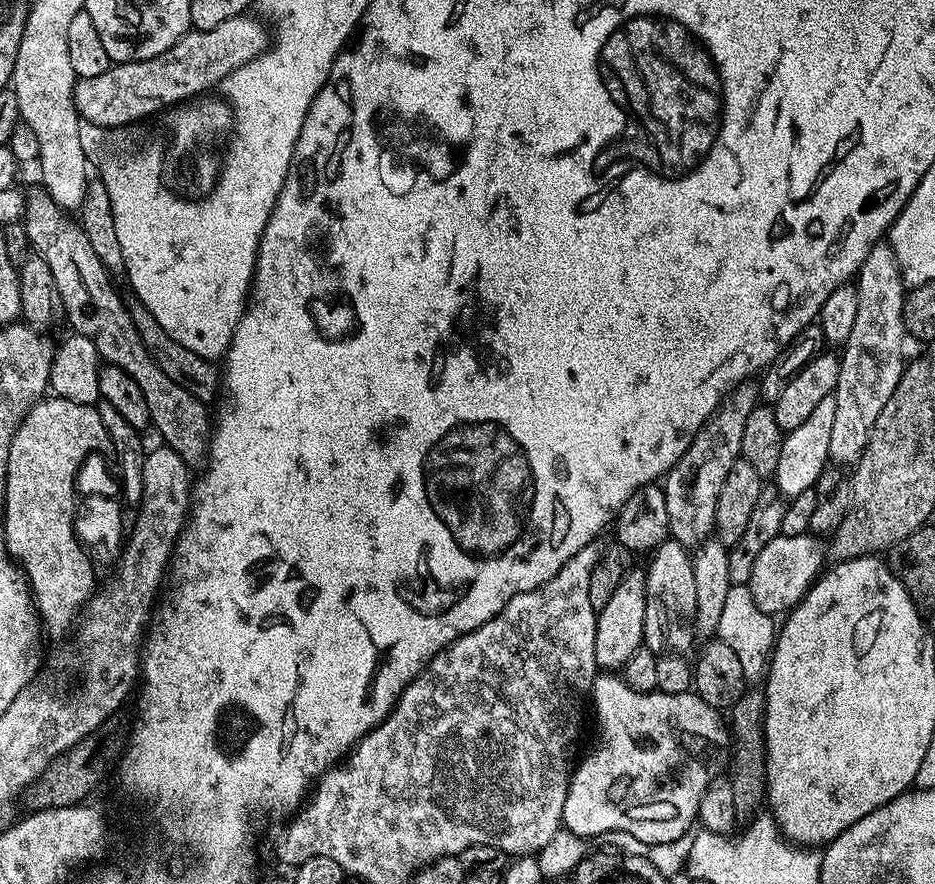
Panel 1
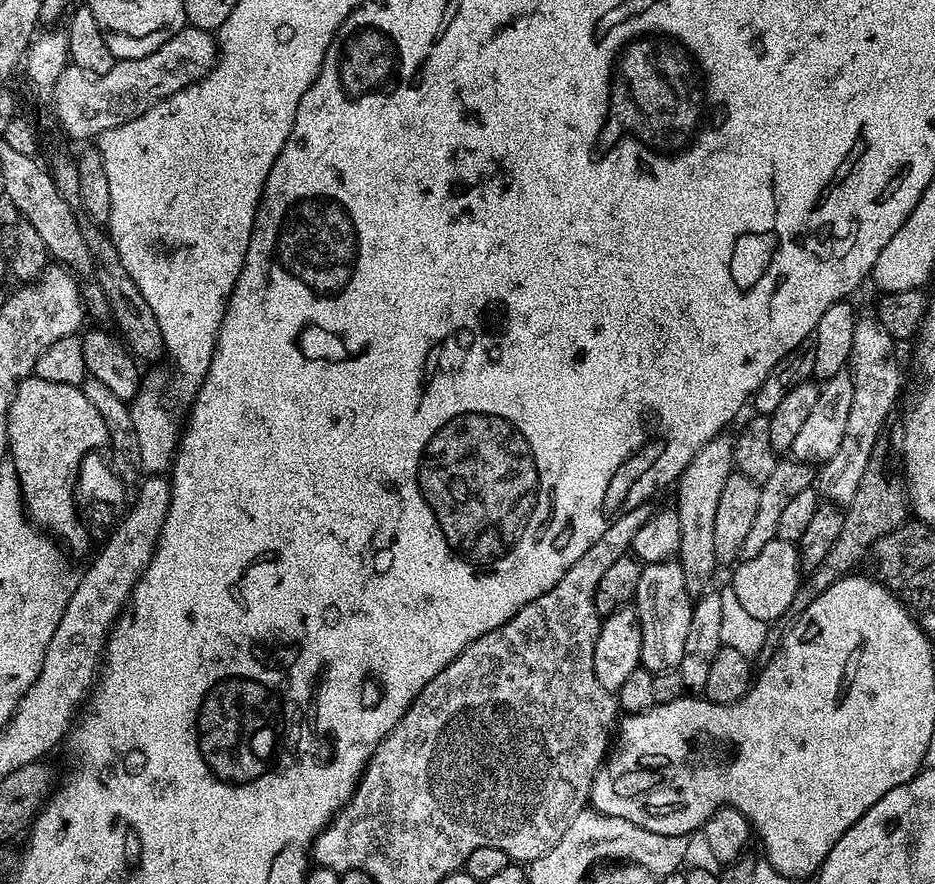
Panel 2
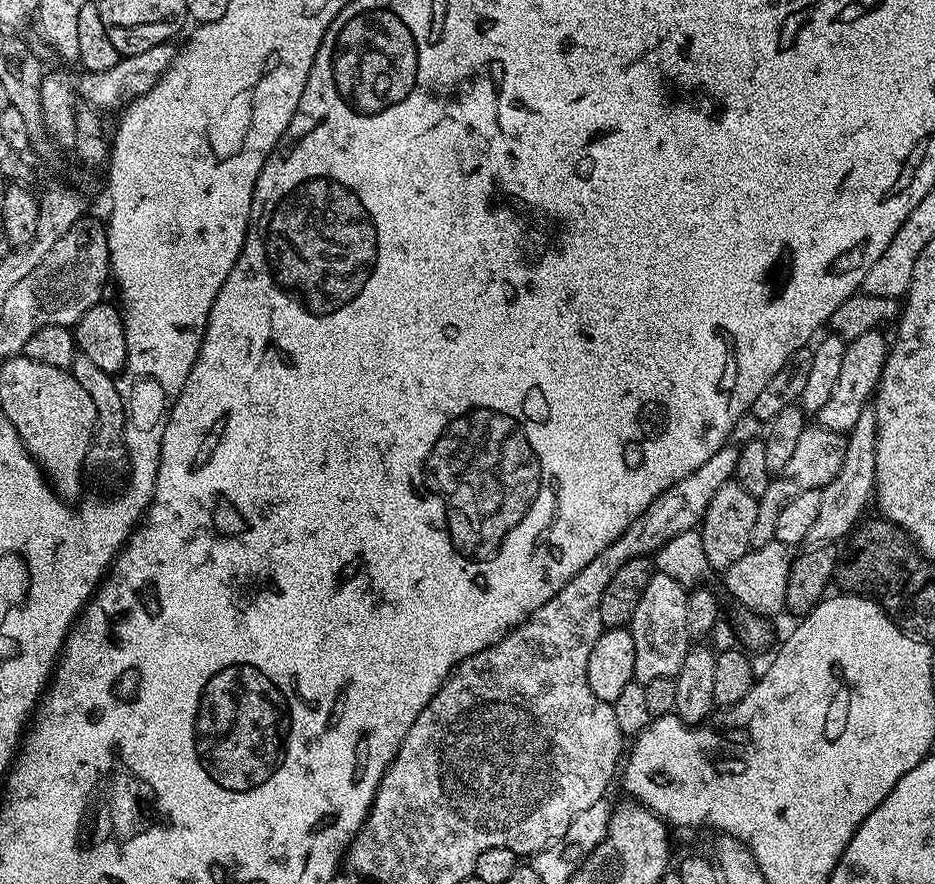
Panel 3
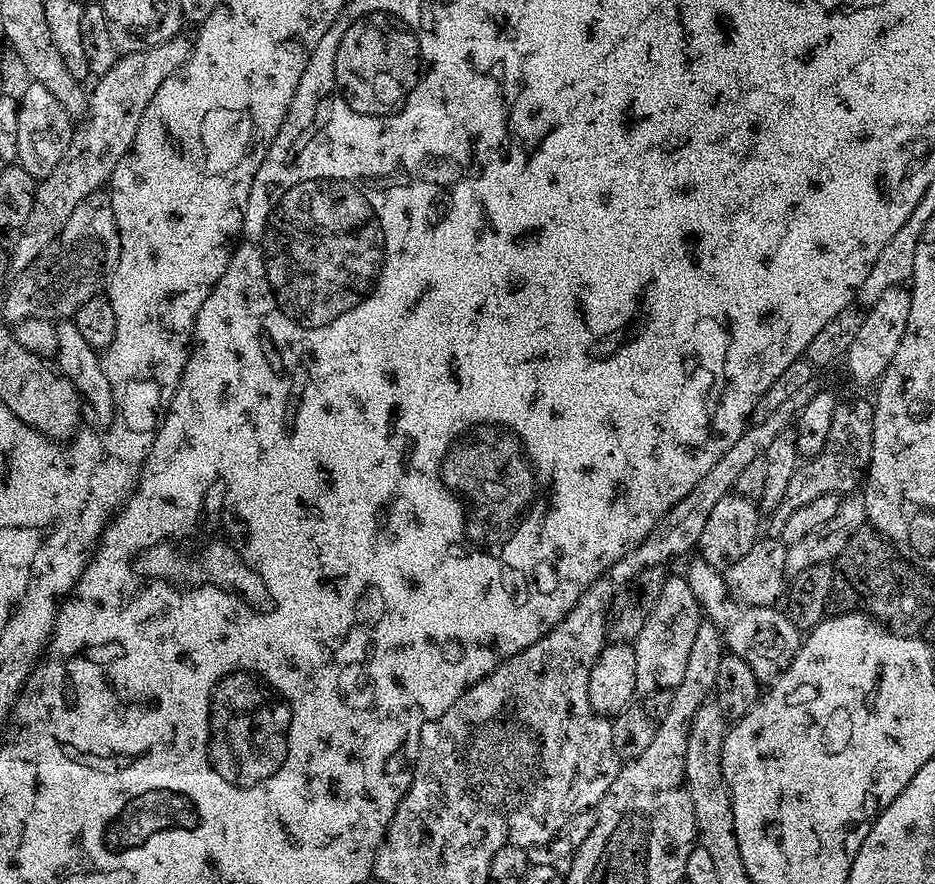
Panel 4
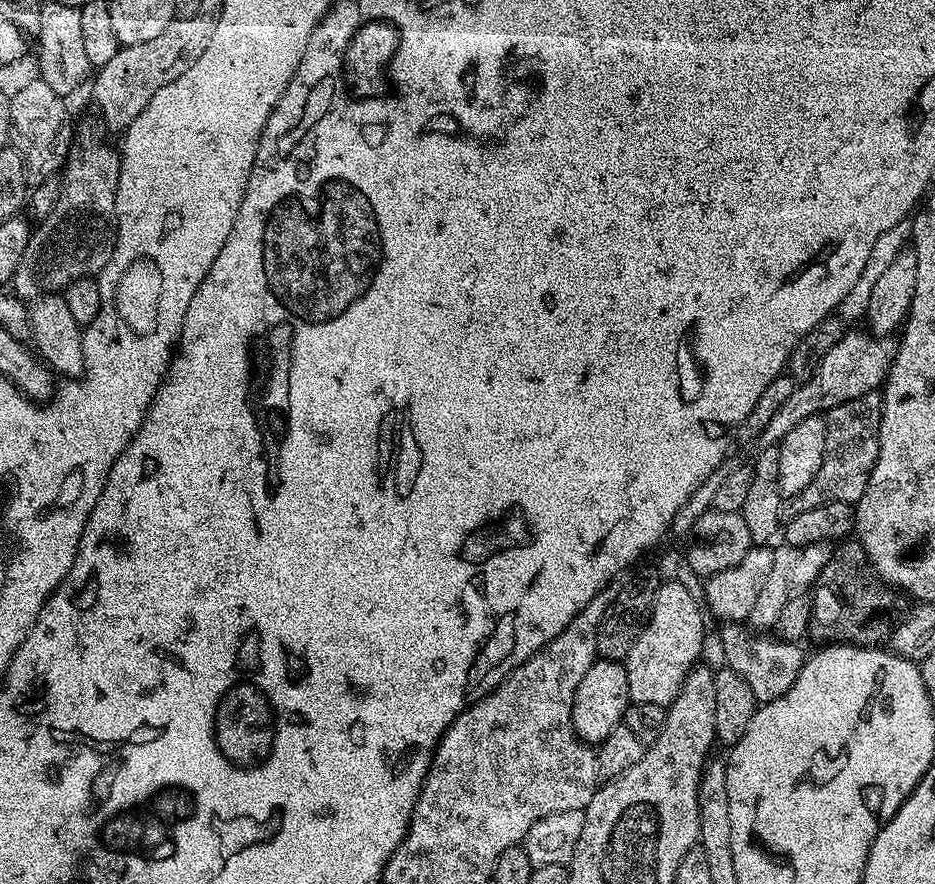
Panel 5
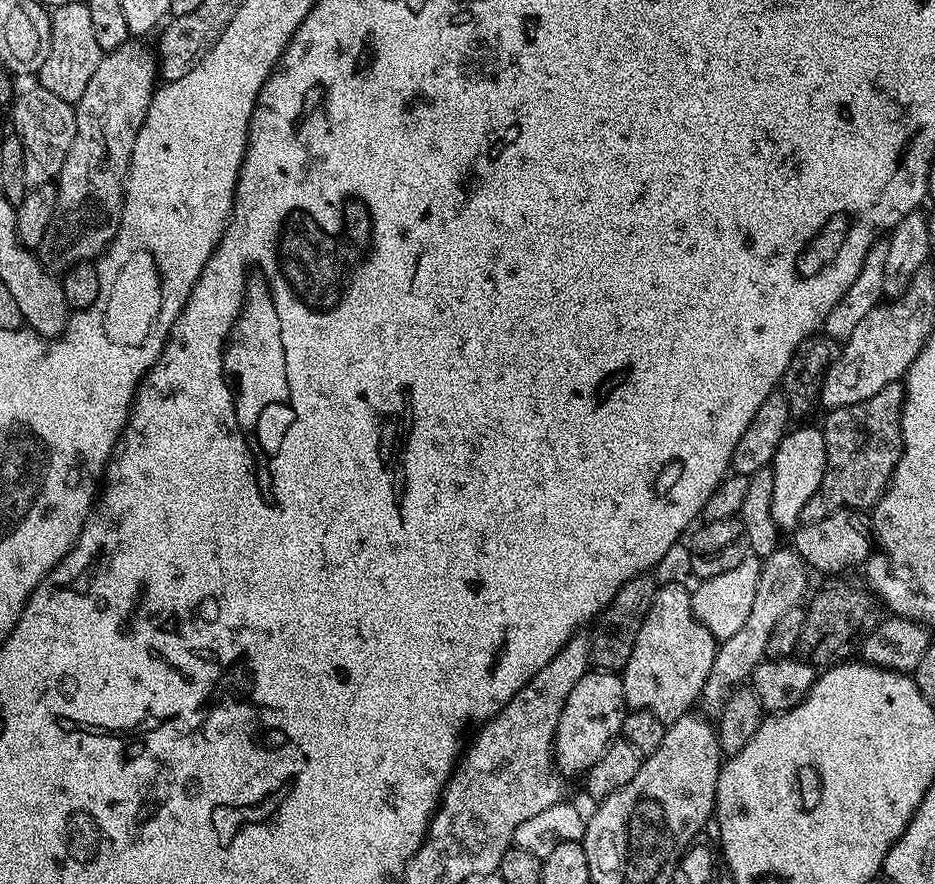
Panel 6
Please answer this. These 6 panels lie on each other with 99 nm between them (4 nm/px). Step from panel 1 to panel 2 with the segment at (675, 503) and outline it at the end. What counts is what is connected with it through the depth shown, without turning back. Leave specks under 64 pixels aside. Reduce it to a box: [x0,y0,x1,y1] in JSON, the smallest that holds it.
[674,434,733,598]

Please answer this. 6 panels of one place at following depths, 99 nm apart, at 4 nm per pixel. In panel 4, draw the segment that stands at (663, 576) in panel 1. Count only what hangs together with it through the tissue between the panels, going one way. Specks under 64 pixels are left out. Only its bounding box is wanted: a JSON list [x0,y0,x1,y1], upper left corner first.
[634,575,702,693]

